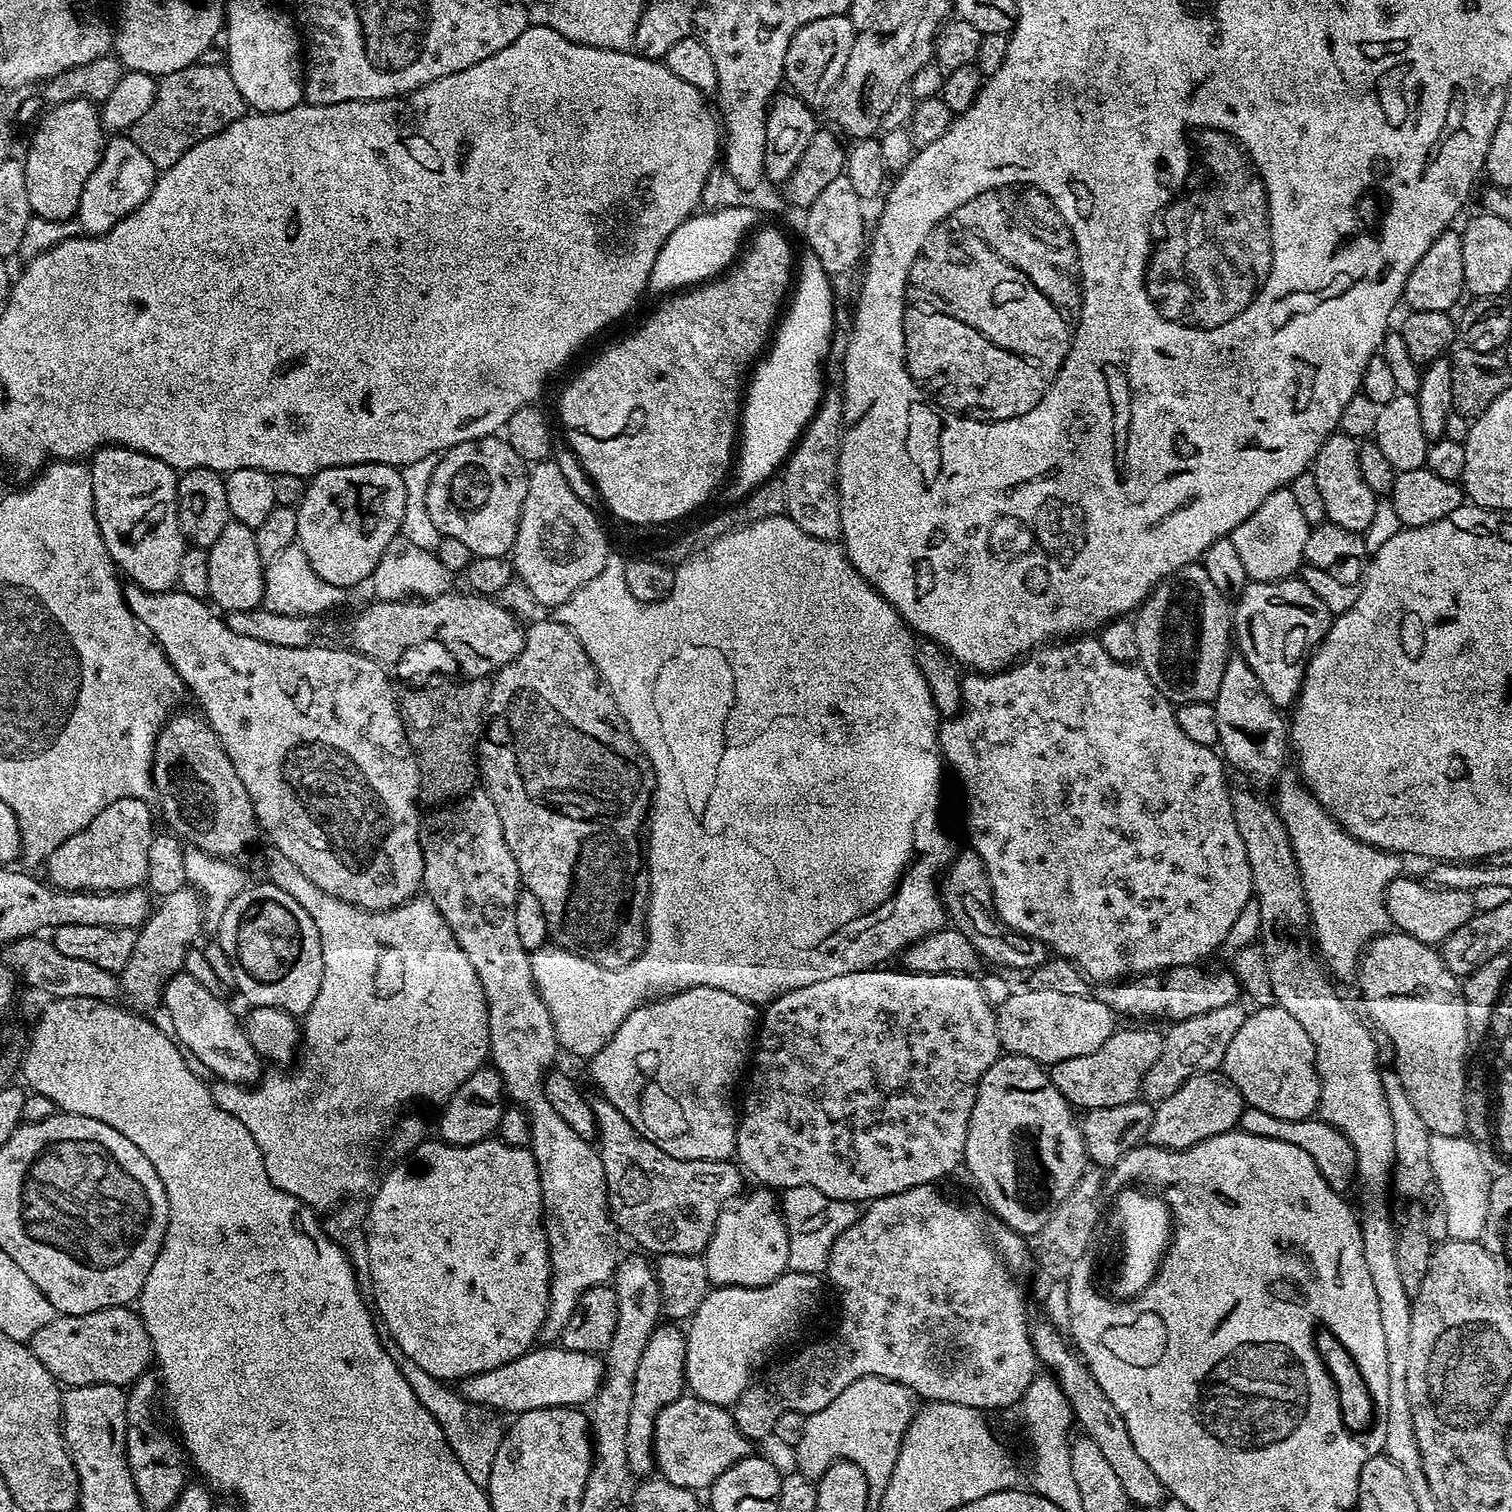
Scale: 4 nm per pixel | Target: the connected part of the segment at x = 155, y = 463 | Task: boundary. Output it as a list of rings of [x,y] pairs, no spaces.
[[[105,446],[92,453],[90,471],[94,490],[94,514],[112,563],[125,577],[128,575],[132,579],[129,581],[135,587],[147,592],[173,591],[178,585],[178,566],[182,566],[182,554],[186,547],[176,513],[177,469],[138,450],[123,446]]]

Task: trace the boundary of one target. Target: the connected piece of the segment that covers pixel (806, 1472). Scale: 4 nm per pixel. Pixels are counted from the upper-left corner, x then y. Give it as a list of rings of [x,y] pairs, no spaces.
[[[867,1376],[842,1390],[830,1406],[811,1413],[806,1419],[806,1430],[802,1430],[802,1442],[794,1449],[795,1467],[801,1474],[809,1478],[818,1478],[831,1464],[838,1460],[848,1460],[862,1474],[866,1474],[868,1483],[868,1499],[878,1502],[890,1482],[890,1474],[894,1474],[894,1466],[898,1462],[898,1450],[904,1441],[910,1422],[916,1417],[918,1400],[912,1389],[902,1386],[897,1380],[883,1380],[877,1376]]]

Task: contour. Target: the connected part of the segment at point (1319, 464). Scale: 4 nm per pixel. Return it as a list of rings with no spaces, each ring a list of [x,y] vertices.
[[[1337,430],[1326,438],[1326,442],[1322,442],[1322,450],[1318,450],[1310,471],[1322,490],[1327,523],[1342,526],[1342,530],[1364,534],[1376,520],[1378,497],[1370,490],[1370,486],[1366,486],[1362,470],[1358,470],[1359,449],[1357,437],[1348,436],[1345,432]]]

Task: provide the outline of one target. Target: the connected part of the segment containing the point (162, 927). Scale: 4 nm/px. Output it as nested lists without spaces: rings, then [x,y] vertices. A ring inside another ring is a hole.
[[[191,886],[166,895],[157,903],[148,921],[136,933],[134,954],[130,954],[130,962],[126,962],[124,969],[118,973],[120,996],[129,1009],[148,1014],[161,1006],[164,987],[168,985],[171,976],[183,969],[189,948],[197,943],[196,939],[200,936],[204,916],[206,917],[205,903]]]

